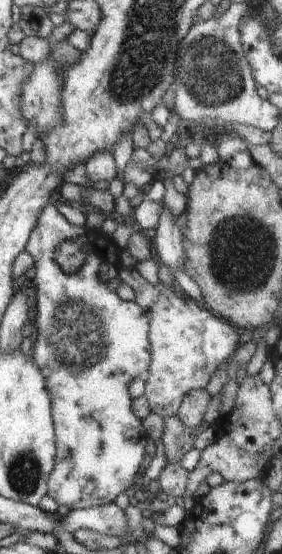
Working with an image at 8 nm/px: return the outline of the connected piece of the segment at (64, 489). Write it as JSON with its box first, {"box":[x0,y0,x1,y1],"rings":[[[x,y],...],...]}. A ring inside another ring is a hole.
{"box":[25,202,150,510],"rings":[[[52,202],[44,206],[25,246],[34,259],[30,278],[37,292],[31,357],[46,378],[56,437],[55,466],[48,478],[47,494],[59,505],[64,504],[72,510],[110,504],[118,495],[131,493],[149,438],[141,419],[132,411],[129,392],[131,381],[138,376],[147,377],[150,370],[149,324],[135,301],[122,300],[117,294],[122,283],[118,280],[122,265],[119,249],[99,230],[90,230],[87,224],[78,226],[68,222]],[[66,238],[89,238],[94,250],[87,254],[74,240]]]}

